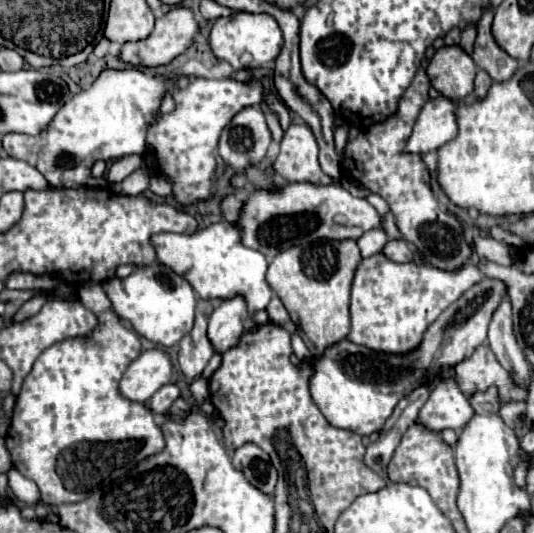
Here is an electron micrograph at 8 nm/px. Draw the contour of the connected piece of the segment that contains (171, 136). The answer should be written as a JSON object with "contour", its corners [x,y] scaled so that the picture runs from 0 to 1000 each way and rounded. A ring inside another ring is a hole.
{"contour":[[[365,146],[346,165],[328,165],[324,188],[328,188],[328,206],[320,214],[301,214],[279,236],[275,285],[287,285],[294,293],[294,326],[309,330],[320,341],[328,379],[339,390],[354,390],[365,379],[391,379],[403,368],[399,323],[403,323],[403,311],[406,311],[403,285],[406,285],[406,266],[410,266],[410,255],[414,255],[414,244],[433,229],[433,221],[448,206],[485,195],[493,188],[493,165],[481,150],[455,158],[455,154],[438,148]]]}

